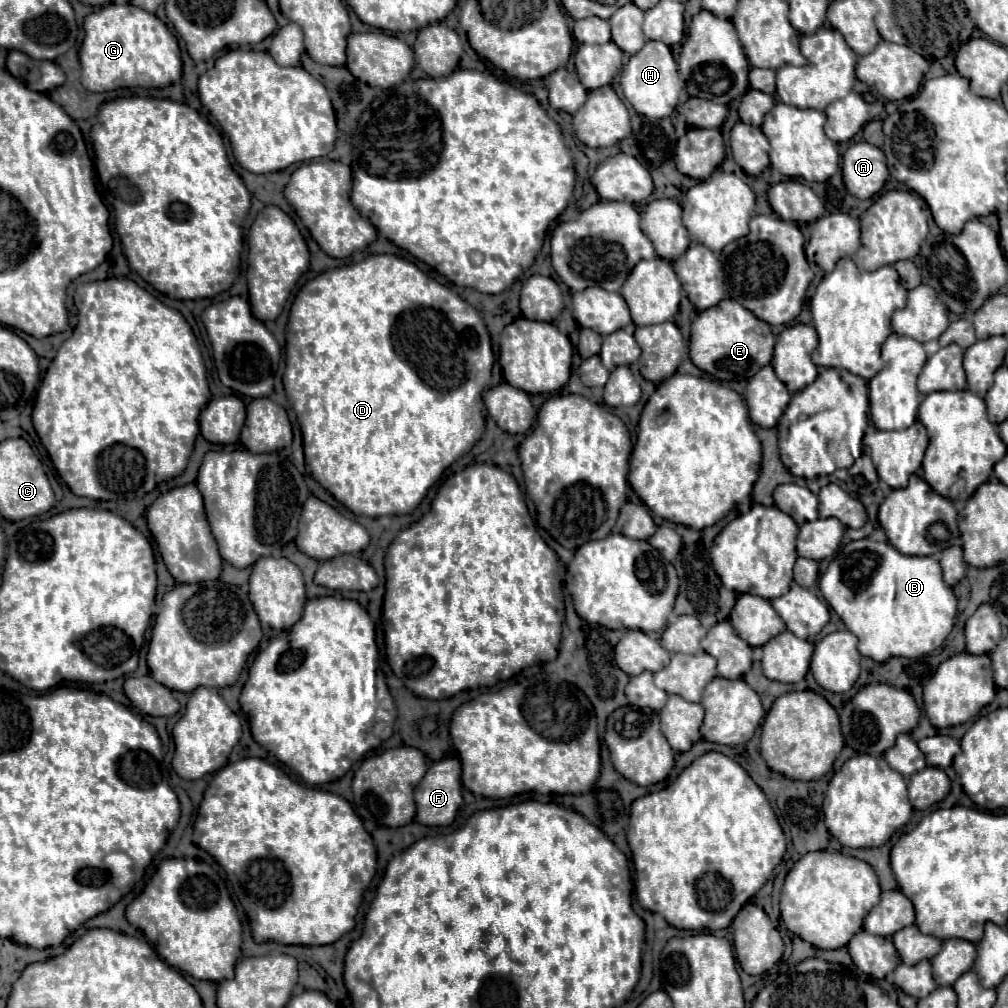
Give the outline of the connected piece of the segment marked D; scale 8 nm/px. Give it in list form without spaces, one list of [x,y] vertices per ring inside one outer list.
[[[375,254],[357,264],[347,264],[333,268],[329,272],[321,272],[319,276],[309,280],[301,288],[301,292],[297,294],[291,306],[285,352],[286,368],[283,374],[283,386],[297,414],[297,422],[301,426],[305,462],[311,468],[313,478],[325,490],[329,490],[337,502],[347,506],[351,512],[357,512],[357,516],[375,518],[387,514],[413,512],[419,506],[419,502],[425,498],[427,490],[439,480],[443,470],[449,468],[457,458],[467,454],[483,434],[486,409],[482,394],[489,386],[491,366],[493,366],[491,338],[485,328],[485,322],[469,302],[465,302],[459,294],[439,284],[437,280],[433,280],[429,274],[425,274],[405,258],[393,254]]]

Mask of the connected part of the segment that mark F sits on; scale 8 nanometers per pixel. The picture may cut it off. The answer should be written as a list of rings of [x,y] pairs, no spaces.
[[[443,758],[433,762],[415,788],[417,822],[425,826],[449,826],[461,806],[461,762]]]

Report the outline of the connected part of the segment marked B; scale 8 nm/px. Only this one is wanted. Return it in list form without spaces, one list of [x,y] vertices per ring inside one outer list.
[[[869,538],[849,542],[831,560],[827,572],[819,580],[823,598],[845,622],[859,644],[859,652],[875,662],[887,662],[889,658],[919,658],[937,650],[951,634],[957,614],[957,598],[953,590],[943,582],[941,566],[931,556],[905,556],[897,552],[889,542],[875,542]]]

